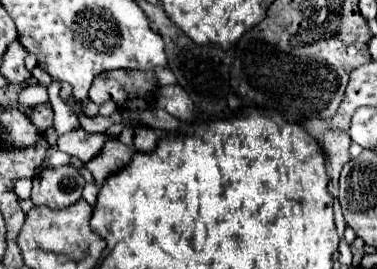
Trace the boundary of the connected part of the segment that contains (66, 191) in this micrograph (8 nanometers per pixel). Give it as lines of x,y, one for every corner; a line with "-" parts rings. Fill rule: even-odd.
72,166
44,168
34,176
30,200
36,206
48,206
52,210
66,208
82,198
84,178

